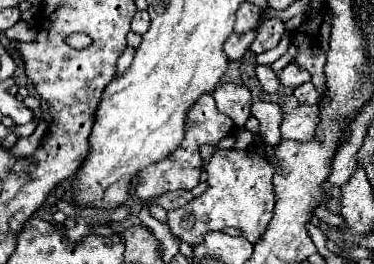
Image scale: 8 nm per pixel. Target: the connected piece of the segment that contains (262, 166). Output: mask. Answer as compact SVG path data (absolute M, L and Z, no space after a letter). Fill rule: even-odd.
M249 146L245 150L231 148L231 150L217 152L207 166L209 188L201 196L193 198L189 204L167 212L171 232L175 236L179 236L181 240L185 240L187 244L195 246L195 244L199 244L199 238L203 238L203 234L207 234L211 230L239 226L241 234L251 244L255 244L261 238L261 234L265 232L265 228L273 216L273 206L275 206L273 184L271 184L273 172L275 170L269 164L269 160L257 152L257 146ZM191 216L193 216L193 226L183 228L181 222Z

